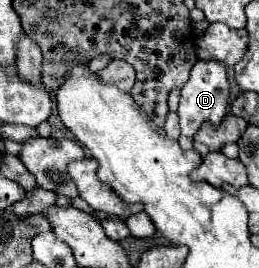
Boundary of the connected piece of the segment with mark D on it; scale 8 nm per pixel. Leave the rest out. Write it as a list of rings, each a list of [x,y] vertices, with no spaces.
[[[199,60],[193,66],[187,84],[181,88],[181,100],[177,112],[181,126],[181,136],[179,136],[181,148],[185,150],[193,148],[193,134],[199,130],[203,122],[211,122],[213,126],[221,124],[223,116],[227,114],[227,108],[229,108],[229,80],[225,72],[225,64],[215,60]]]

